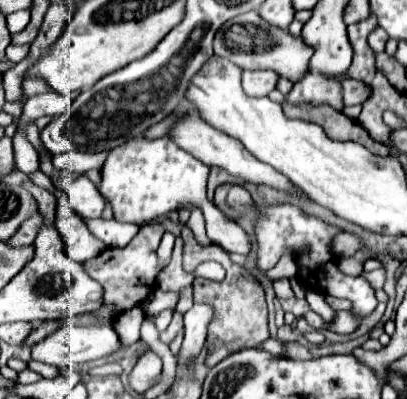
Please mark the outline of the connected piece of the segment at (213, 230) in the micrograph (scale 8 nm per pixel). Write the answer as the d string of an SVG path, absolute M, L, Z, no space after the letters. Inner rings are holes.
M139 136L111 150L109 158L101 168L99 190L105 198L109 198L115 220L135 224L137 228L143 228L153 220L167 216L181 204L193 204L203 212L203 218L207 222L207 236L211 242L221 244L229 252L249 254L251 238L247 236L247 232L239 228L233 220L229 220L213 202L207 200L207 176L209 166L201 164L189 152L177 148L177 144L173 144L167 136L157 140L145 140Z

